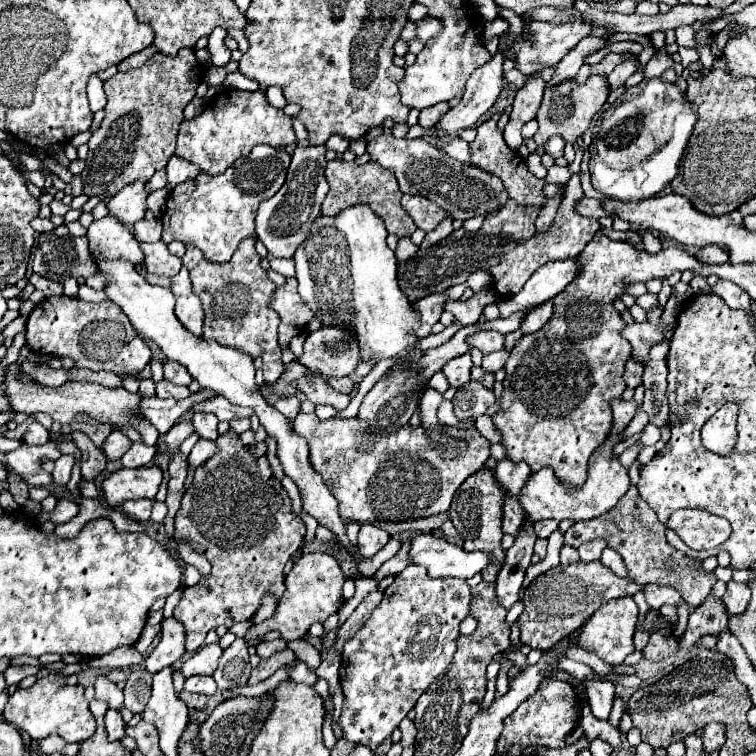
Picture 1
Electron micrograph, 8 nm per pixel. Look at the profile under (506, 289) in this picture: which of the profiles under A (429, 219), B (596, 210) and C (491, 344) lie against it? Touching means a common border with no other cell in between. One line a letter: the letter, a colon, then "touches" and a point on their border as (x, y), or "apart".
A: apart
B: touches (580, 213)
C: apart

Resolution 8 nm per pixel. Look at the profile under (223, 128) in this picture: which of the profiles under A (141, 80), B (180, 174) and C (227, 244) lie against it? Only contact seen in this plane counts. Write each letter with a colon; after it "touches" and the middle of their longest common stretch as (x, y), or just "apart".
A: touches (177, 136)
B: touches (188, 161)
C: touches (240, 157)

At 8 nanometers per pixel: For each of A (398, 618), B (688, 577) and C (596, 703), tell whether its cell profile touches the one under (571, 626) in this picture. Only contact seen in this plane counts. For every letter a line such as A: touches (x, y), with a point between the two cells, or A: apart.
A: apart
B: touches (635, 580)
C: apart

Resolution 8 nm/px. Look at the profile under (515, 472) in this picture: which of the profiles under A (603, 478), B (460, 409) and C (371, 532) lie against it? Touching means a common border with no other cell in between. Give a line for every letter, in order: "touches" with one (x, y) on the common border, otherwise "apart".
A: touches (524, 485)
B: apart
C: apart

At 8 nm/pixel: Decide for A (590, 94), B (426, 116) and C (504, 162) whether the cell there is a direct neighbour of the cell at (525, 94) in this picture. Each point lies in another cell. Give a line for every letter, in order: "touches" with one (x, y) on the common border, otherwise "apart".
A: touches (540, 103)
B: apart
C: touches (506, 143)

